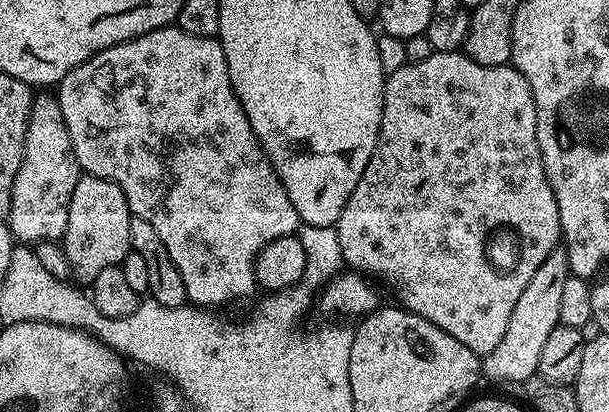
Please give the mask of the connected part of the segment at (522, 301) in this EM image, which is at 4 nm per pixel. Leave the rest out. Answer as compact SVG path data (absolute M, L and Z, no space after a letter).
M557 249L538 265L534 277L530 277L530 285L518 297L514 305L514 313L510 313L510 325L506 325L506 333L498 346L482 359L482 375L485 380L493 379L496 383L516 383L523 385L531 375L538 372L538 360L542 348L554 328L560 326L558 308L560 308L563 287L566 277L573 275L570 269L568 253Z

